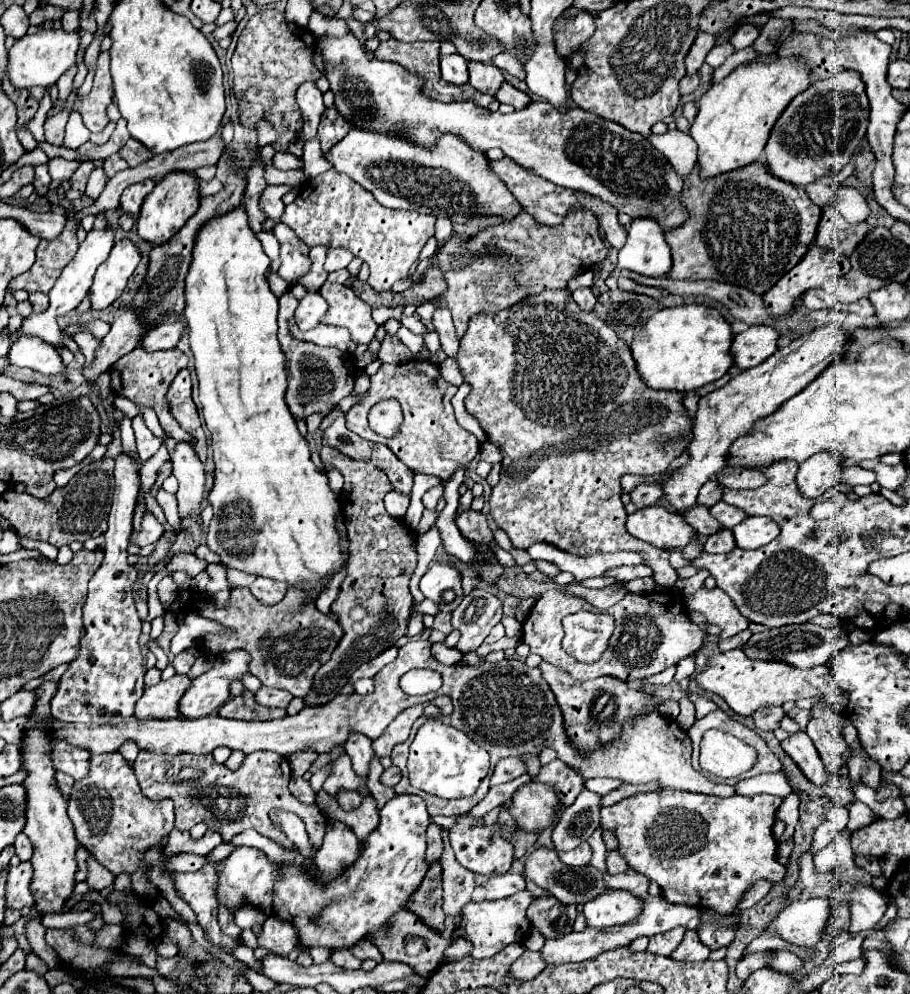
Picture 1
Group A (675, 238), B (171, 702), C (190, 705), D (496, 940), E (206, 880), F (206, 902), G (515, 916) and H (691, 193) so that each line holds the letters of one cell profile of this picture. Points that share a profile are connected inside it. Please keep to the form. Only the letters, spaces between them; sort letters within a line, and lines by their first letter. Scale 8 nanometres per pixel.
A H
B
C
D G
E F

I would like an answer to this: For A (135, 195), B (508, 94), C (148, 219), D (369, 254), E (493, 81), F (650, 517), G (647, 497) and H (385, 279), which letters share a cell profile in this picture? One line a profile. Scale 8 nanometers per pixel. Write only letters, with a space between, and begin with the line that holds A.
A
B
C
D H
E
F
G

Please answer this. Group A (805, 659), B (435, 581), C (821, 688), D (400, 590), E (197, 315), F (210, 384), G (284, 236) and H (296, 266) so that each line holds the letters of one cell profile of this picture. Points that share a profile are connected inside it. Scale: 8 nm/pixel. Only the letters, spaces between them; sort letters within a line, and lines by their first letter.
A
B
C
D
E F
G H

